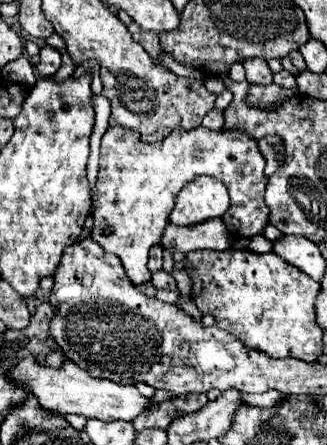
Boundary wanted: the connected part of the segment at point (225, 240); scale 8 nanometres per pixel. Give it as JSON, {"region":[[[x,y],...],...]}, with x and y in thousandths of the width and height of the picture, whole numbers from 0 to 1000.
{"region":[[[636,494],[636,503],[599,503],[599,512],[538,512],[514,503],[495,521],[489,553],[520,566],[575,571],[593,562],[697,562],[709,535],[679,494]]]}

